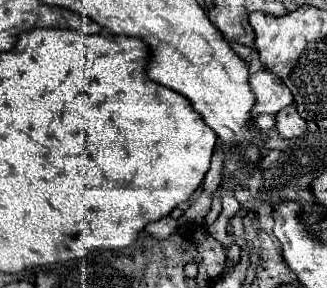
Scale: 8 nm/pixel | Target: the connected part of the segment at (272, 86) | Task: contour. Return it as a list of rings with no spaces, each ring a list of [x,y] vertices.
[[[259,70],[251,76],[249,80],[255,96],[257,96],[257,104],[253,108],[253,114],[277,114],[281,108],[289,106],[293,102],[293,96],[289,92],[289,88],[281,82],[281,78],[277,78],[273,72],[269,70]]]

